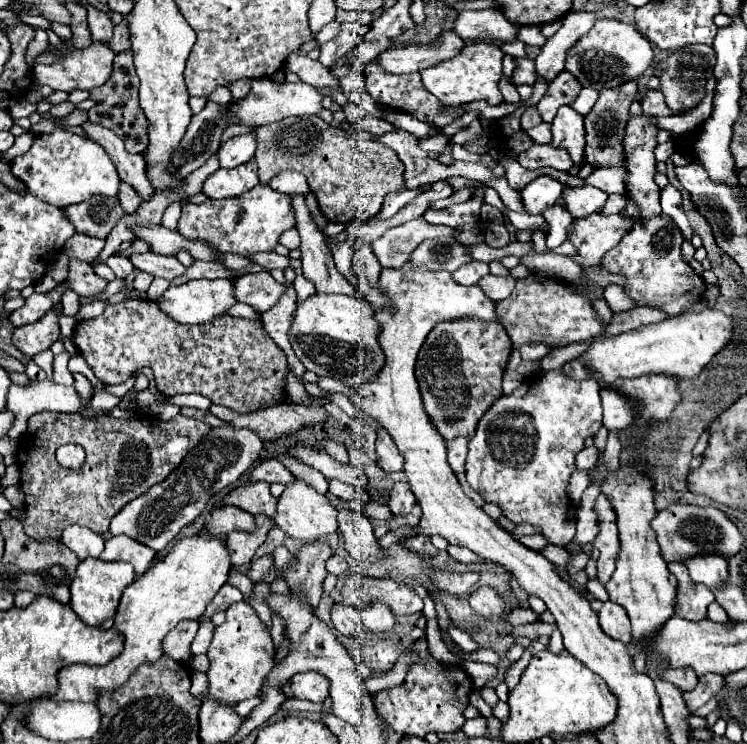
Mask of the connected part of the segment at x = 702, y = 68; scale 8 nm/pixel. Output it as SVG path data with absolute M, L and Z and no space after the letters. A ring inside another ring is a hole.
M692 45L692 47L684 47L684 51L674 51L668 59L660 61L654 67L654 75L660 77L662 87L660 91L666 97L666 105L674 115L686 113L690 109L694 109L694 105L700 105L702 99L706 97L706 83L712 77L712 67L716 65L716 55L712 47L704 47L704 45Z

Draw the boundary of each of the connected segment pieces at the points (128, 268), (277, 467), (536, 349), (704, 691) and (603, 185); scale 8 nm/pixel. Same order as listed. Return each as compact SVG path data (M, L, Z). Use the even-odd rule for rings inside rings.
M112 255L106 265L116 273L116 277L128 277L132 273L132 263L128 257L122 257L122 255Z
M264 459L252 473L250 473L250 483L294 483L296 477L278 461L278 459Z
M528 343L528 345L520 347L520 355L522 355L524 361L540 361L550 351L552 351L552 347L544 345L544 343Z
M706 673L698 687L694 691L688 691L684 695L688 695L688 707L692 707L692 713L702 707L704 703L708 703L710 697L714 697L720 689L724 687L724 677L722 675L716 675L716 673Z
M602 167L586 177L586 185L594 185L606 193L626 193L626 169L624 167Z

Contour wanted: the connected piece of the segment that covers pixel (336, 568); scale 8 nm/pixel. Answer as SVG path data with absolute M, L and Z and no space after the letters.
M332 555L326 563L326 569L328 573L334 573L334 575L344 575L348 571L348 561L344 557L338 557L338 555Z

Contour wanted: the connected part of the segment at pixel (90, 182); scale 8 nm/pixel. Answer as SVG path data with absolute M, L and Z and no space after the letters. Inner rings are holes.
M56 129L48 135L38 135L30 151L12 161L12 173L28 187L32 195L56 207L82 203L94 195L114 197L120 185L118 171L108 159L106 151L98 143L92 143L92 139L64 129Z

